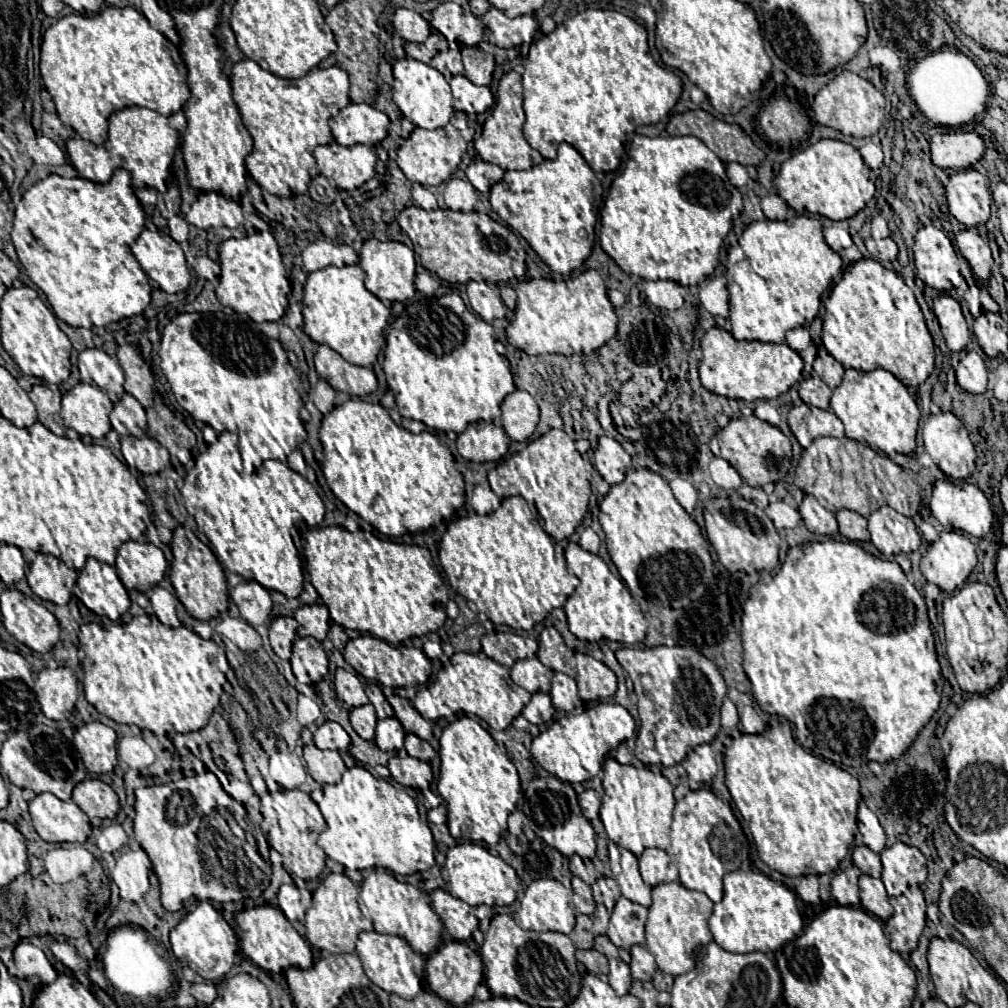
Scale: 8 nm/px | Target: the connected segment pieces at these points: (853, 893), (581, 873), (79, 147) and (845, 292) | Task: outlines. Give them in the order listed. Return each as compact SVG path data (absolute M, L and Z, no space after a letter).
M848 867L848 869L842 869L834 875L834 879L830 883L830 891L840 905L854 905L854 907L860 905L858 877L860 877L858 867Z
M573 855L569 858L569 869L574 876L581 878L589 885L592 885L598 879L598 874L592 861L582 859L578 855Z
M126 107L114 111L108 119L108 139L102 145L80 137L66 141L66 151L80 177L90 179L94 183L108 183L112 171L122 167L130 171L134 187L154 187L160 193L166 191L166 179L170 175L170 165L176 147L178 131L168 125L168 117L144 107Z
M860 259L844 271L826 301L822 343L844 369L872 371L882 367L906 387L916 389L934 369L934 343L910 287L874 259Z

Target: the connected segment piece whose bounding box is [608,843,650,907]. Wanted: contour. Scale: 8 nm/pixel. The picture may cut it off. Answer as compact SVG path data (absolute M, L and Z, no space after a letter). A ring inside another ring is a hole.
M614 843L608 845L610 869L626 899L650 907L650 885L646 885L638 871L636 855Z

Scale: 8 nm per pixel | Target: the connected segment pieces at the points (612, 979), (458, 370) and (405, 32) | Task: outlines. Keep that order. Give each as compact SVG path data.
M610 959L608 983L616 991L616 995L626 995L630 991L632 975L630 975L630 967L622 959Z
M456 293L442 297L420 297L418 301L408 303L386 335L382 367L390 389L394 391L400 415L422 421L426 427L436 431L462 433L466 425L474 421L498 421L500 403L516 389L508 363L494 349L492 325L470 313L462 297Z
M404 7L396 9L392 23L396 33L406 41L424 43L426 37L430 35L430 23L424 21L422 15L418 15L414 9L404 9Z

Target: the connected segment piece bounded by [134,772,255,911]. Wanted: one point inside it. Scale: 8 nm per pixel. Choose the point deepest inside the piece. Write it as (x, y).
(167, 818)

